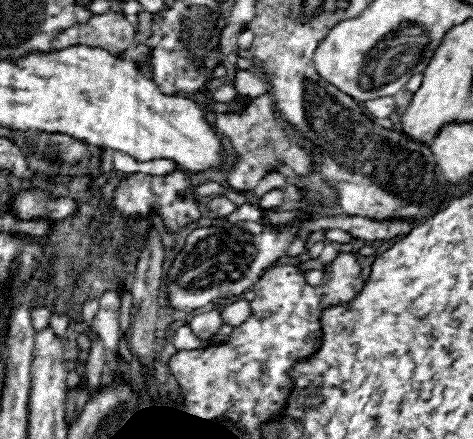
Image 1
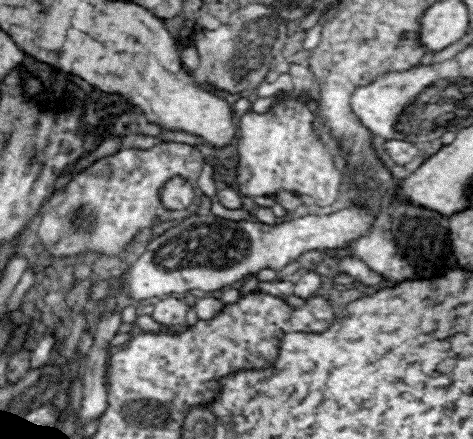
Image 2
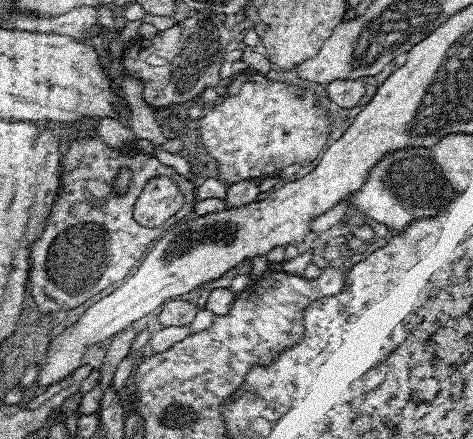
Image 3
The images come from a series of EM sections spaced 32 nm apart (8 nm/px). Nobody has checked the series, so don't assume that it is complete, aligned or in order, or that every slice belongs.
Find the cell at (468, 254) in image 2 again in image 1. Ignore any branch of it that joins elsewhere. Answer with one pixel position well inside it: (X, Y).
(461, 148)

